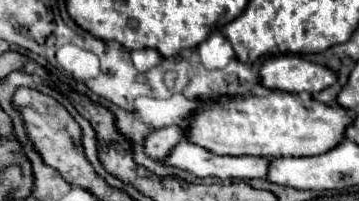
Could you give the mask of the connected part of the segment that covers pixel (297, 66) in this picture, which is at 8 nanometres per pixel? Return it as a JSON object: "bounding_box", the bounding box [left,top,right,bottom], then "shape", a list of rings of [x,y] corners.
{"bounding_box":[257,55,337,93],"shape":[[[277,55],[265,59],[257,77],[263,87],[287,93],[319,93],[337,81],[337,75],[331,69],[309,63],[297,55]]]}

